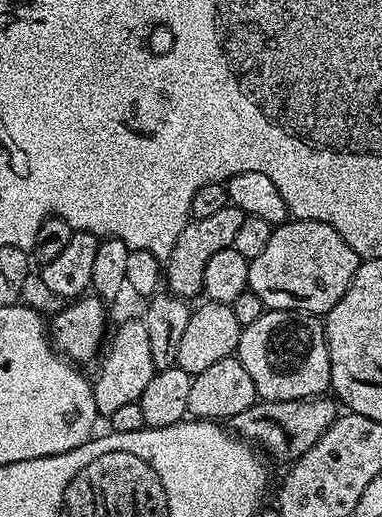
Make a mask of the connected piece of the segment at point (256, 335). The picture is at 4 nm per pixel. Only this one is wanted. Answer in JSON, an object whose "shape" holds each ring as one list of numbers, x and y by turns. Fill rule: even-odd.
{"shape":[[264,309,253,324,243,327,237,357,253,379,256,395,264,402,312,399,328,393,331,365,327,331,324,323,314,314]]}

